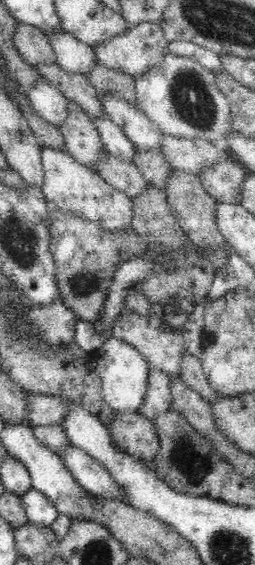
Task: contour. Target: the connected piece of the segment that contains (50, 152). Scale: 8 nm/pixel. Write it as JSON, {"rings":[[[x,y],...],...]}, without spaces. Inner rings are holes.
{"rings":[[[42,146],[41,162],[44,181],[43,194],[51,206],[66,213],[77,213],[92,223],[99,223],[102,229],[122,231],[130,227],[133,217],[133,201],[121,191],[114,189],[98,172],[78,163],[64,151]]]}

